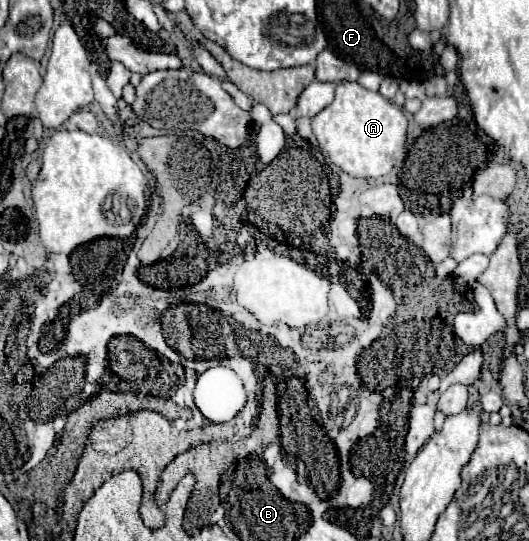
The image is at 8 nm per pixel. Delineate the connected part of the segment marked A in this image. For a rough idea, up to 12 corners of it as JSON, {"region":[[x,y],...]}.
{"region":[[340,82],[312,118],[318,144],[352,178],[406,156],[402,106]]}

